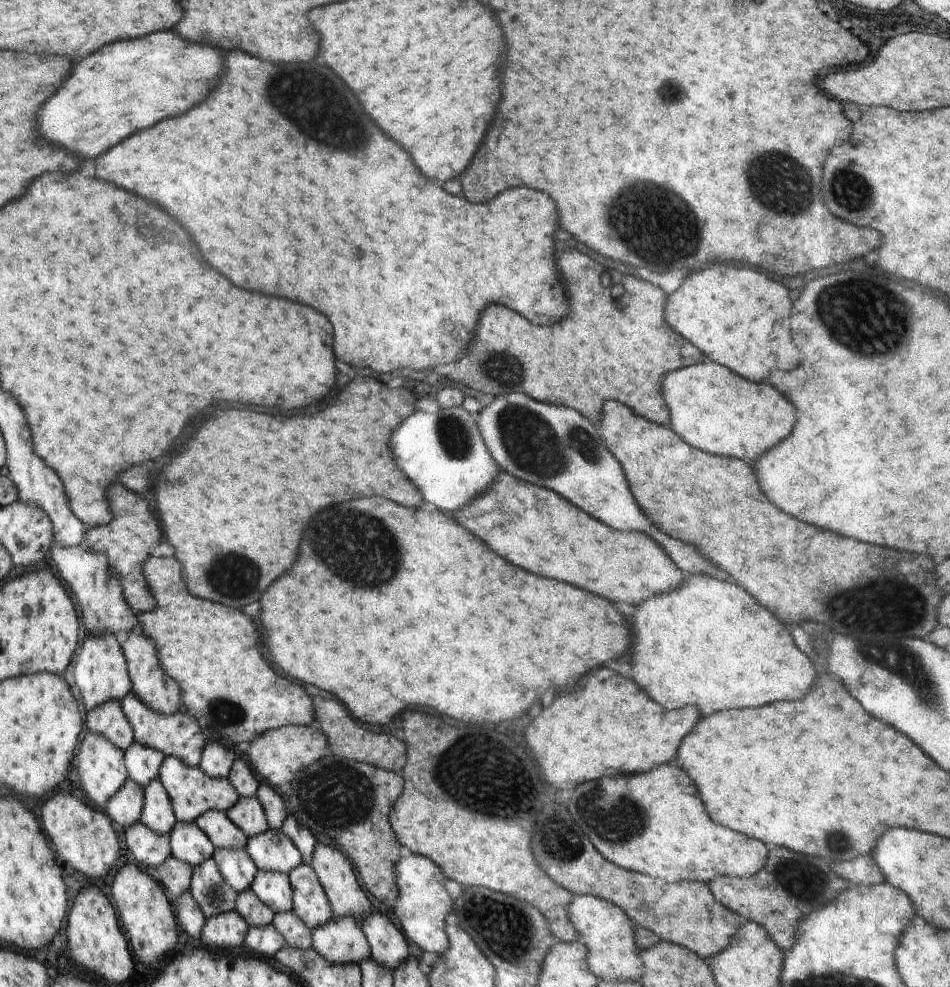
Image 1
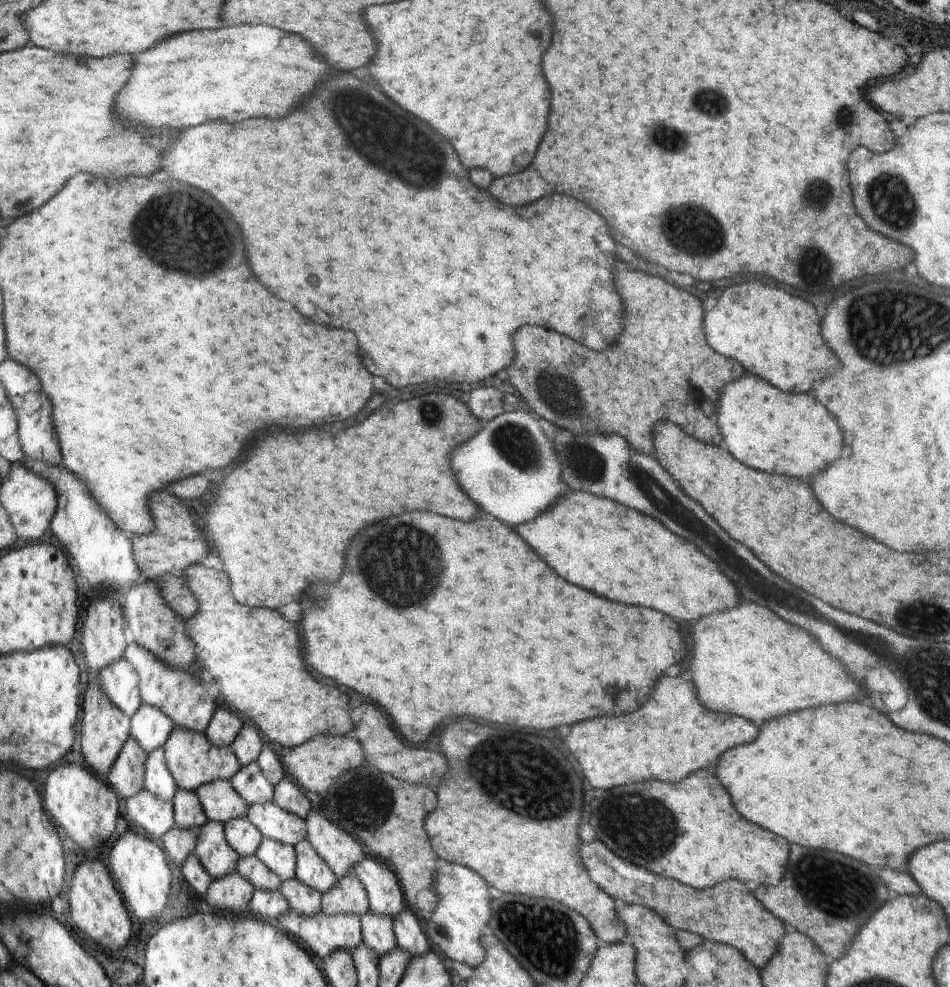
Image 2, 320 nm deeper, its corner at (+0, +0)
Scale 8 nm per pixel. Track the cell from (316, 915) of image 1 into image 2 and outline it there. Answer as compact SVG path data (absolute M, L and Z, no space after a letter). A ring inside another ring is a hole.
M307 838L296 844L296 858L298 865L295 869L295 877L300 880L300 884L310 886L312 890L318 890L320 894L328 892L330 888L334 888L337 884L334 872L330 870L330 866L326 862L322 862L322 858L314 852L314 848L310 846Z

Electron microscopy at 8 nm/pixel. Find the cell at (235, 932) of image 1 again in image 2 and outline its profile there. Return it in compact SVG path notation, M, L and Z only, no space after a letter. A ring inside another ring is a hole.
M232 873L220 880L213 880L204 899L208 902L208 906L218 908L222 912L240 914L242 910L246 914L254 893L254 887L250 886L246 879Z

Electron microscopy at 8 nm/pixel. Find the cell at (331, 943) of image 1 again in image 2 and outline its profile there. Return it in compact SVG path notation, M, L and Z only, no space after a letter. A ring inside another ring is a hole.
M353 869L348 870L344 878L337 880L334 888L321 894L321 912L326 916L356 914L358 918L362 918L368 911L369 902L366 890Z

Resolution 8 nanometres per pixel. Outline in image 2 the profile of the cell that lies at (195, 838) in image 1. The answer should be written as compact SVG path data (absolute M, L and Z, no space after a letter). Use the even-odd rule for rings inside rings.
M178 788L173 798L175 825L186 830L199 830L207 825L208 818L195 791Z

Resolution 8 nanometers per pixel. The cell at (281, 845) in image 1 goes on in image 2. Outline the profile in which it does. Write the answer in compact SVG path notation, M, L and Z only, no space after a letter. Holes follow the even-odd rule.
M274 800L251 806L247 820L260 832L262 838L290 846L296 846L307 838L307 822L292 812L286 812Z

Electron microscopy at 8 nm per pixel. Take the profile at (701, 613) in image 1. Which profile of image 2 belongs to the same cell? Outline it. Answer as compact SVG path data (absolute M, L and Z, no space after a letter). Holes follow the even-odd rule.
M750 601L741 602L735 609L725 613L700 618L700 622L694 624L692 632L694 658L690 668L694 674L694 684L698 688L698 698L710 710L736 714L754 722L756 726L762 726L772 718L780 718L784 714L798 712L804 708L842 702L858 703L858 700L868 698L840 659L824 650L807 630L786 622L765 606Z

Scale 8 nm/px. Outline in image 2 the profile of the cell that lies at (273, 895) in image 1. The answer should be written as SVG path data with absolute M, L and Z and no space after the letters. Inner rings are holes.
M262 838L262 843L255 856L274 874L278 874L280 880L290 880L295 877L295 869L298 865L295 846L282 844L270 838Z

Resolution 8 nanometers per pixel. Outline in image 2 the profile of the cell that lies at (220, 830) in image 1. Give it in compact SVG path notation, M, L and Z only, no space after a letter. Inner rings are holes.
M219 780L207 785L202 785L197 789L203 810L207 814L208 821L226 824L234 819L247 818L250 807L228 780Z

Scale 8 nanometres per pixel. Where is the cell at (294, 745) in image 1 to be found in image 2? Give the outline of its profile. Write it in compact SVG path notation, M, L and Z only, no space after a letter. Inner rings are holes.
M342 736L314 738L290 752L284 752L282 758L286 774L291 776L304 792L310 791L319 794L328 792L328 788L334 784L338 776L342 776L348 770L358 768L365 761L362 746L356 740L342 738Z

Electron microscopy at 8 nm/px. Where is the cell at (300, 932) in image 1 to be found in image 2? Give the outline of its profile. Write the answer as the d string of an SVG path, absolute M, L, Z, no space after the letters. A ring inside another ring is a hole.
M296 877L290 880L281 880L280 892L284 896L290 910L302 916L312 916L321 911L321 894L318 890L312 890L306 884L300 884Z

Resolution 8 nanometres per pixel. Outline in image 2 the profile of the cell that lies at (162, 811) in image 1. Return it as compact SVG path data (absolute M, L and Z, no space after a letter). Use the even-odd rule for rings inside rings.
M160 748L147 756L146 763L146 790L156 798L173 800L176 790L176 782L166 766L164 748Z

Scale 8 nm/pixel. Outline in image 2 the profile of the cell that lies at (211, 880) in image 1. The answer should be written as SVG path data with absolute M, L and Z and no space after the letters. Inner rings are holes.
M209 821L198 830L193 854L213 880L237 873L239 856L228 846L223 824L220 822Z

